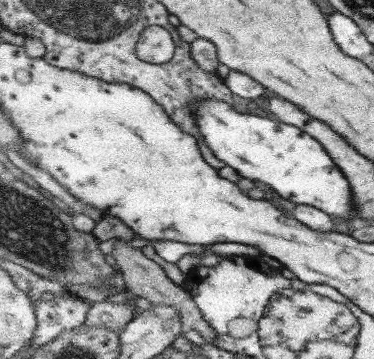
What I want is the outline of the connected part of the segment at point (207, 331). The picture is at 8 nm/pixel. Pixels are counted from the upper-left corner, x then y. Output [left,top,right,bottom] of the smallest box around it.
[111,240,219,343]

